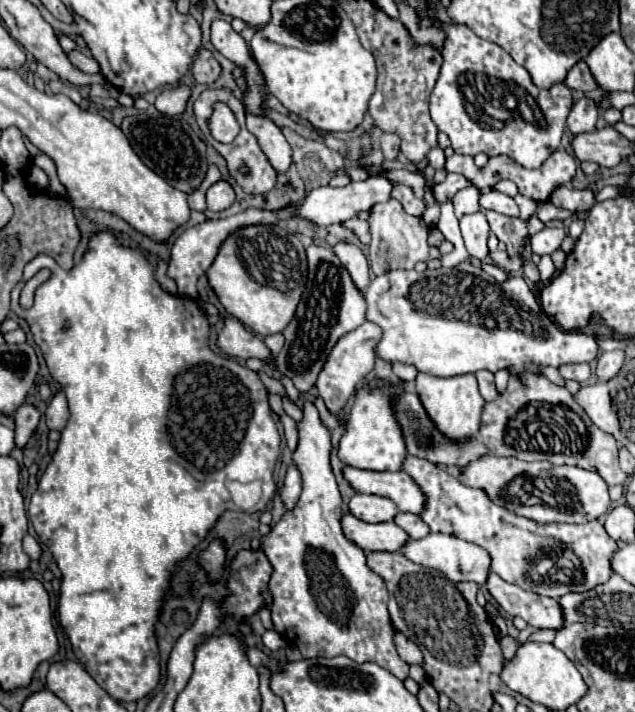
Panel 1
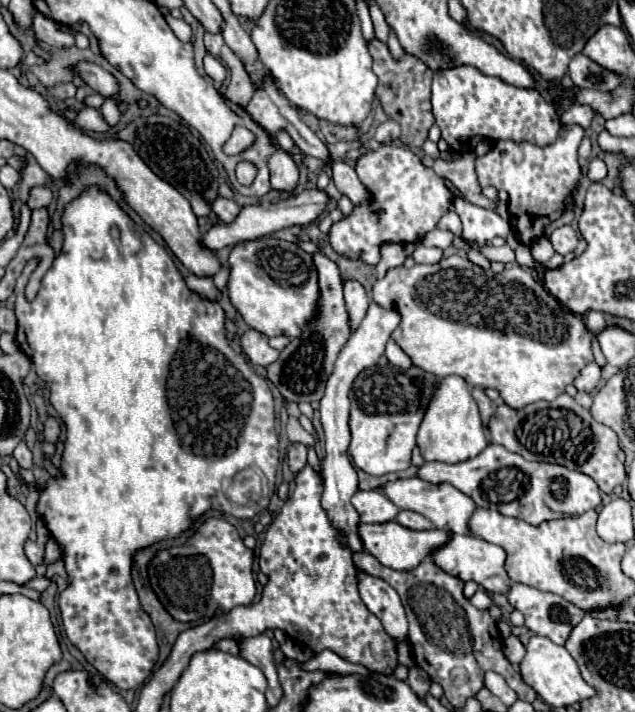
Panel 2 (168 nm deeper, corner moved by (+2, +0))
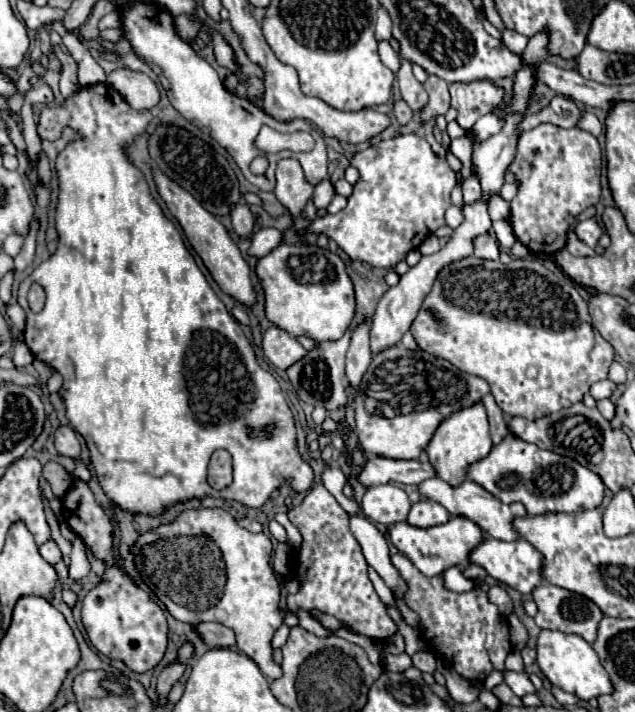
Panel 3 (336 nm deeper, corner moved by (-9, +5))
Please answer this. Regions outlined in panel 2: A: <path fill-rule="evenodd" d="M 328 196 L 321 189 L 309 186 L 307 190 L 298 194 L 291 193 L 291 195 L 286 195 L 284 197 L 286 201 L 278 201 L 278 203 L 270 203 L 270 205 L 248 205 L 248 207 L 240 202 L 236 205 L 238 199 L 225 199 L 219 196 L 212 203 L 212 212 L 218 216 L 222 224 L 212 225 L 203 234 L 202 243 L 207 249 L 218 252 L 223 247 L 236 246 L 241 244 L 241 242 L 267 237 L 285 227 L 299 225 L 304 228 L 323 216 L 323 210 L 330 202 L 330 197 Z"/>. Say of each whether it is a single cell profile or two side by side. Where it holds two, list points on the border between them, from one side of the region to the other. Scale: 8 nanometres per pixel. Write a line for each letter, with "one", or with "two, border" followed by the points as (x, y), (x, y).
A: two, border (242, 204), (235, 219), (222, 224)

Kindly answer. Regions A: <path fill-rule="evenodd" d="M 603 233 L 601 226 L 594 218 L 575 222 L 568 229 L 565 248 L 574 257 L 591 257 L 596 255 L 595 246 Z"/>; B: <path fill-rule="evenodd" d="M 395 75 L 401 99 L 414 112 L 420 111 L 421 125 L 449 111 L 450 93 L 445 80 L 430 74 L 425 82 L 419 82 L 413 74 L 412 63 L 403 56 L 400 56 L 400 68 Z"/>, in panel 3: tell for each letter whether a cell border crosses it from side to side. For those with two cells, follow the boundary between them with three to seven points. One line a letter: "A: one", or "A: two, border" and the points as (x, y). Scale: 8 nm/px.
A: two, border (573, 227), (574, 233), (593, 249)
B: two, border (423, 83), (427, 100), (420, 108), (420, 111)

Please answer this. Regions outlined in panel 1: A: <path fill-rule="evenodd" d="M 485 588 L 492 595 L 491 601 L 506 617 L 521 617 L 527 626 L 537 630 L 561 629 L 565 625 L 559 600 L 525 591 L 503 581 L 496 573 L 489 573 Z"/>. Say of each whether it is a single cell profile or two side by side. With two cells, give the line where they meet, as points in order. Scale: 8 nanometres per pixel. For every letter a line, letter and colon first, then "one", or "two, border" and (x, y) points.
A: one

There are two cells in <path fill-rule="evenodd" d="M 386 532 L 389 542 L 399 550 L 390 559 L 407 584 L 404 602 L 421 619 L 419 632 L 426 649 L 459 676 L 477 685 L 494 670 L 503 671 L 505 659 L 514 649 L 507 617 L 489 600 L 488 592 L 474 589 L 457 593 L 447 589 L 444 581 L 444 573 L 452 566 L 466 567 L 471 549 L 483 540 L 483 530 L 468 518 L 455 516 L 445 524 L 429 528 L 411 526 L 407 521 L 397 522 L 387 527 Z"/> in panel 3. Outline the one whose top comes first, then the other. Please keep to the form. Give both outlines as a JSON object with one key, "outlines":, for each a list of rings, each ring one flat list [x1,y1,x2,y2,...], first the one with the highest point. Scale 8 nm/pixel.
{"outlines":[[[463,516,449,518,449,521,439,526,419,528,411,526,407,521,397,522,387,527,389,542,403,554,419,572,428,577,434,577,446,571,452,566,464,568,468,564,468,556,471,549,476,548,480,540,483,540,483,530]],[[401,553,391,555,390,559,407,584,404,602,421,619,419,632,428,651,453,668,459,676,477,685,494,670,504,670,505,659,514,649,509,621,489,600,488,592,479,589,465,593,450,591,446,588,444,573,425,576]]]}

